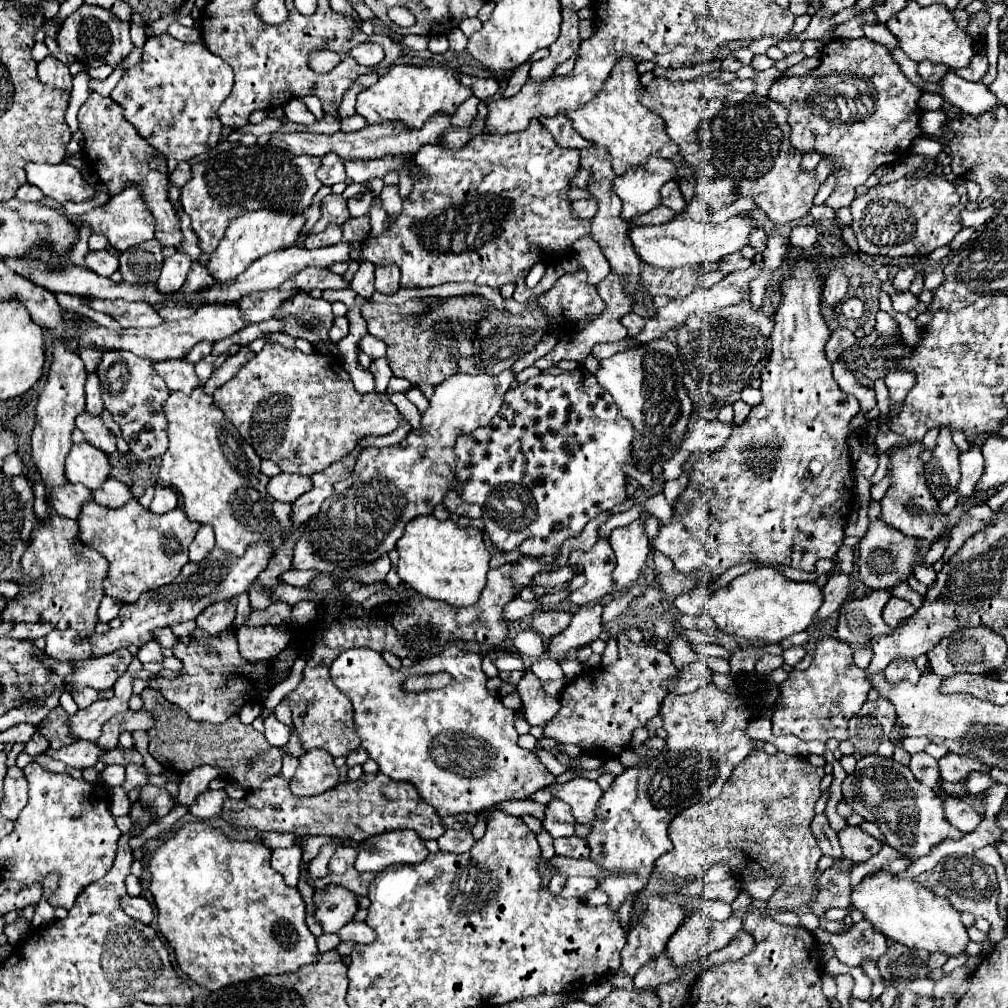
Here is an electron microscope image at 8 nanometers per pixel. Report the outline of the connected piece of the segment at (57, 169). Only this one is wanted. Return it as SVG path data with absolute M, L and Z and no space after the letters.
M28 163L28 183L42 189L42 193L58 203L86 201L94 195L94 187L82 179L82 173L70 163Z

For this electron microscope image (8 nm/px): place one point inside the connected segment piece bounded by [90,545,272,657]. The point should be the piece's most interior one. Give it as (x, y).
(217, 578)

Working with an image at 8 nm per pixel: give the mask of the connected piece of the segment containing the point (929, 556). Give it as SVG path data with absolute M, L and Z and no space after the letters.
M950 535L946 538L937 540L924 556L924 561L922 561L922 563L924 563L924 565L932 565L934 561L938 561L946 551L948 543L950 543Z

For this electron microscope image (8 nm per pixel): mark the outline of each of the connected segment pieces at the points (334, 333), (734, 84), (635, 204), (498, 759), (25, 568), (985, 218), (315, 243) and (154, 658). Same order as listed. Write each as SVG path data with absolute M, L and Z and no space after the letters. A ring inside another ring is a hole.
M336 317L334 325L330 329L330 341L338 343L340 339L344 339L348 335L348 319L346 317Z
M735 79L727 84L730 89L741 91L744 93L753 93L755 91L755 84L753 79Z
M650 157L646 167L628 169L614 179L614 191L622 199L622 219L630 221L660 205L660 187L674 179L676 165L672 161Z
M446 645L438 655L416 661L412 667L392 669L378 651L372 649L350 649L340 653L332 667L330 677L334 685L354 705L356 733L366 749L368 757L380 767L380 773L394 781L408 781L416 787L422 801L432 805L440 817L460 813L482 813L486 807L494 807L508 799L528 799L538 789L552 785L554 775L532 751L518 747L518 733L514 729L514 711L504 707L500 697L490 695L486 689L488 677L482 671L482 655L462 651L456 645ZM446 671L454 677L450 685L438 691L426 691L410 695L402 689L402 681L408 675Z
M48 501L48 519L38 519L28 549L22 557L20 563L22 571L22 593L18 593L14 599L6 599L6 607L2 611L2 621L4 623L18 623L18 621L48 621L56 625L58 629L74 629L80 637L90 637L94 635L94 625L98 623L98 605L105 596L102 583L108 573L108 561L102 553L92 549L90 545L82 543L78 535L78 523L70 521L66 517L60 517L52 503Z
M984 207L984 209L964 209L960 213L962 217L962 225L964 227L972 227L972 229L980 229L982 225L986 225L992 217L994 217L994 207Z
M330 223L324 231L308 235L306 241L304 241L304 247L306 247L306 249L316 249L316 247L334 245L334 243L338 243L338 241L342 241L342 229L340 229L340 225Z
M152 643L152 649L148 649L148 652L138 652L137 658L142 664L158 663L163 661L164 655L162 655L162 649L160 649L160 645Z

